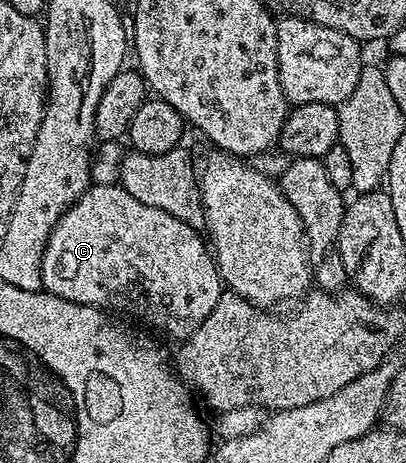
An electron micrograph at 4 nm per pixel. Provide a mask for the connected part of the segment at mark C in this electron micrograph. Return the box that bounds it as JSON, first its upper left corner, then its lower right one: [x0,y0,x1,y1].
[40,182,222,342]

